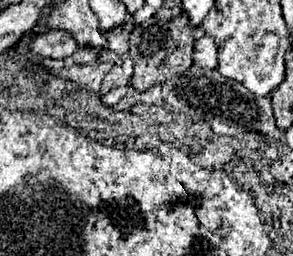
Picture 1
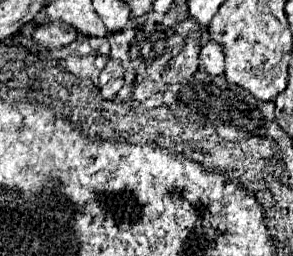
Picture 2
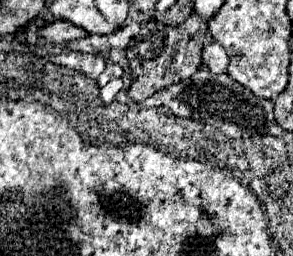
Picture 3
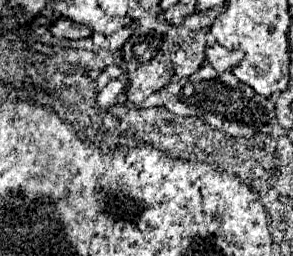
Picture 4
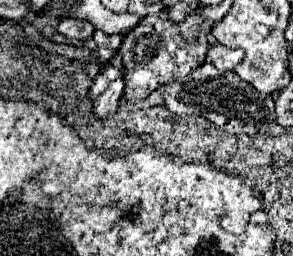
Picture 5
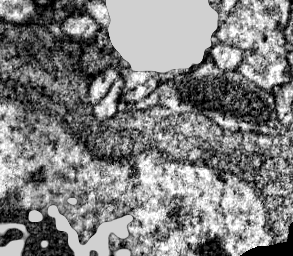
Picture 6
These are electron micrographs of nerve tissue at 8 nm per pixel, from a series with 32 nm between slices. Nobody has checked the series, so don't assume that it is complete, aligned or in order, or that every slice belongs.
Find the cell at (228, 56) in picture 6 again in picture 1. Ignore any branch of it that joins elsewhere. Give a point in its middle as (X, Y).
(206, 55)

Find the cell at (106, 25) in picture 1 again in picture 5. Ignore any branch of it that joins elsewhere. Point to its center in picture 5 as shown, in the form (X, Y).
(116, 0)

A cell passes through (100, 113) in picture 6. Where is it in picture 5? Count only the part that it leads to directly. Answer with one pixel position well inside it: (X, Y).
(107, 103)

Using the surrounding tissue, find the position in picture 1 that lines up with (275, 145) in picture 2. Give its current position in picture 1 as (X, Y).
(272, 138)

